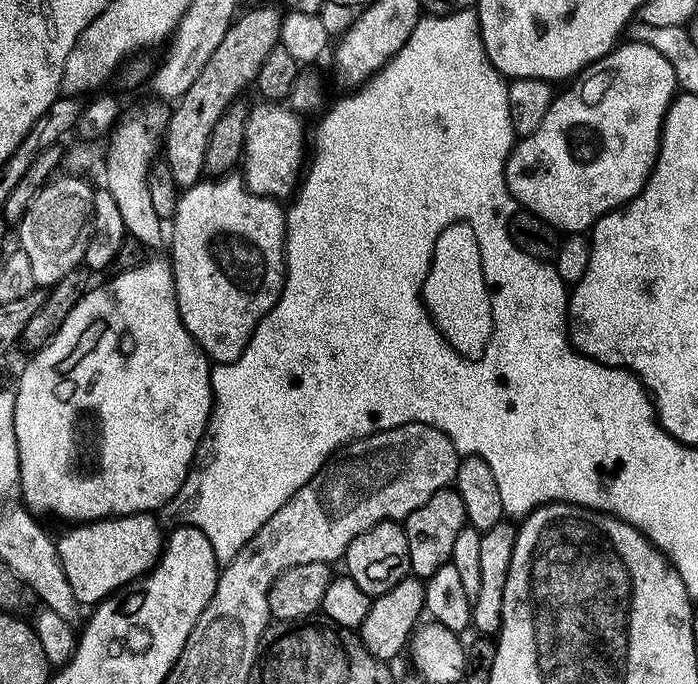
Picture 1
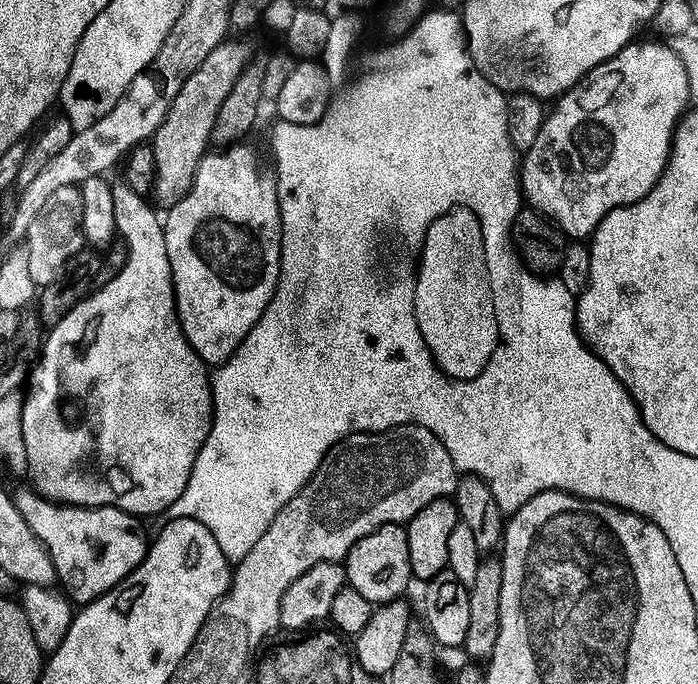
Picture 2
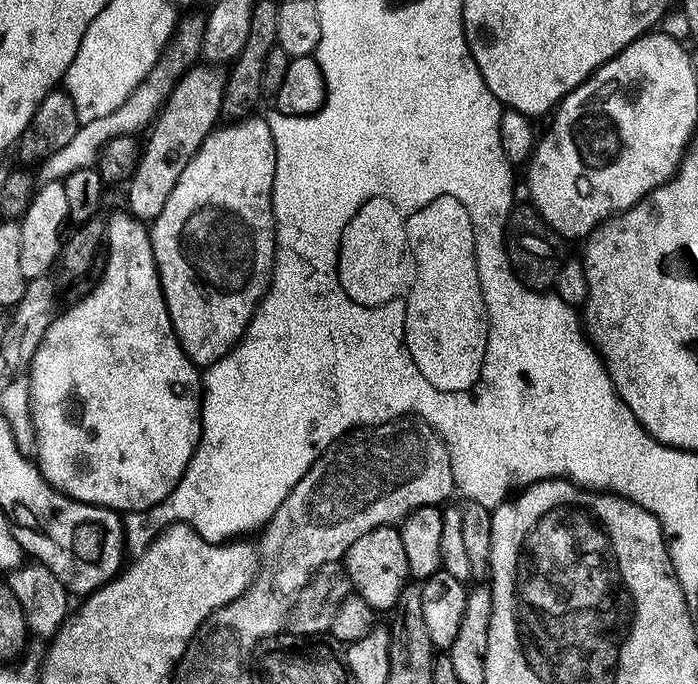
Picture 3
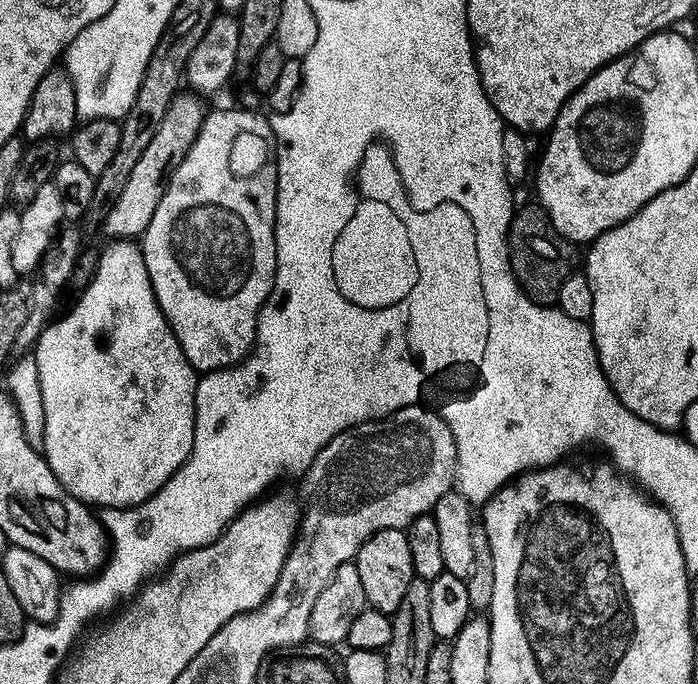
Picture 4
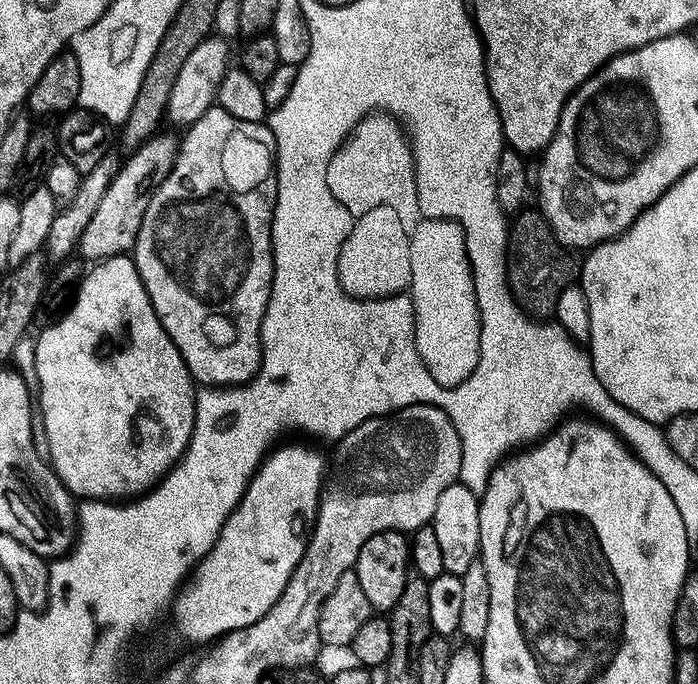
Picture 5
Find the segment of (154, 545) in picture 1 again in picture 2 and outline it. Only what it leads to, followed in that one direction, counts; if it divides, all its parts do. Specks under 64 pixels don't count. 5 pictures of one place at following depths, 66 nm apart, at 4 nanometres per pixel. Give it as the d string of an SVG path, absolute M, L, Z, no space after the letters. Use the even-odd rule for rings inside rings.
M28 486L14 492L14 499L22 518L26 518L26 526L30 526L42 546L46 546L54 562L59 587L73 605L88 604L118 586L122 578L130 575L144 561L144 555L148 552L149 537L144 537L144 528L140 525L143 523L131 512L123 512L120 508L77 508L74 504L58 504Z

